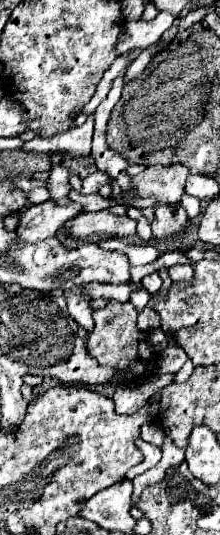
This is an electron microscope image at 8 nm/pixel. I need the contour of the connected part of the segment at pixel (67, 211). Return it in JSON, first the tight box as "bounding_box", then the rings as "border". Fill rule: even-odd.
{"bounding_box":[16,202,82,244],"border":[[[44,202],[44,204],[36,204],[30,206],[18,222],[16,232],[16,242],[18,244],[26,244],[26,242],[38,242],[38,240],[46,240],[50,236],[54,236],[66,220],[74,218],[78,212],[82,212],[80,204],[72,204],[68,208],[56,206],[54,202]]]}

